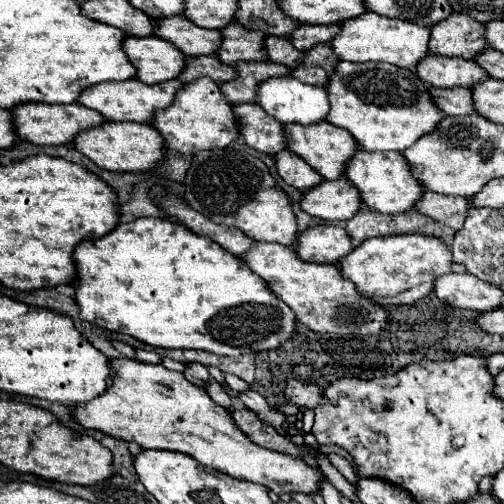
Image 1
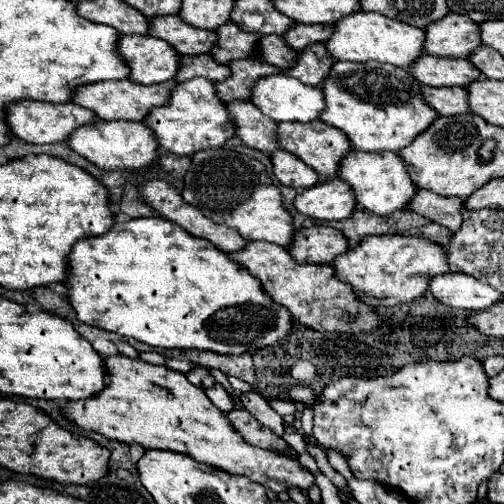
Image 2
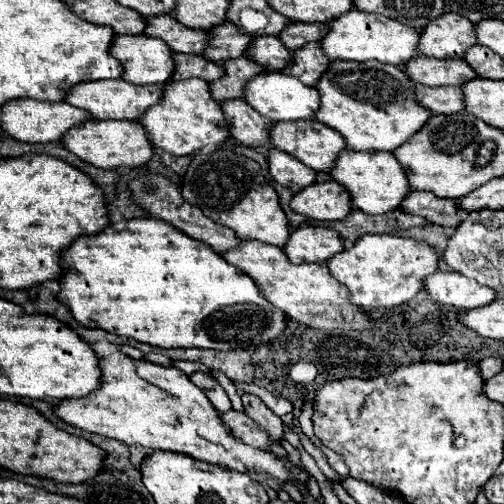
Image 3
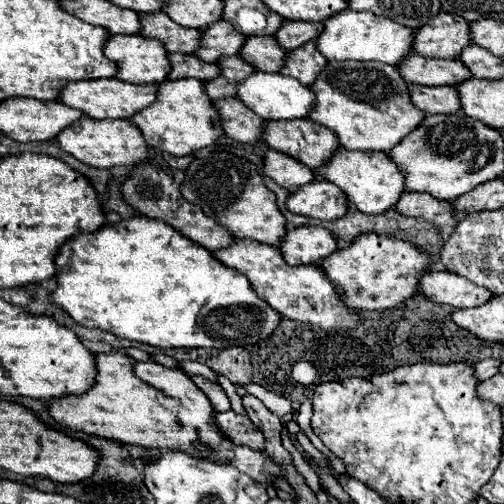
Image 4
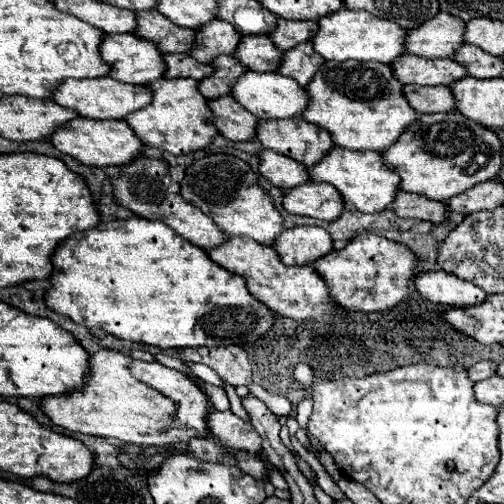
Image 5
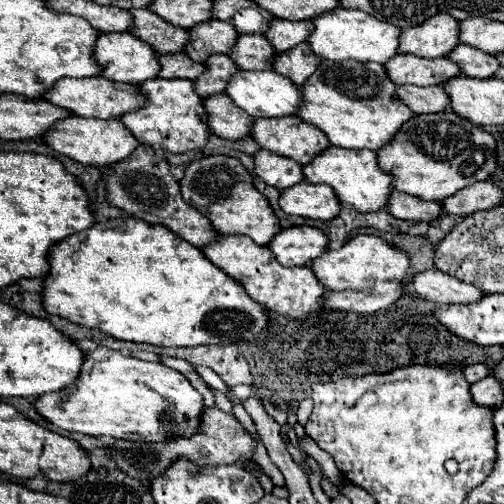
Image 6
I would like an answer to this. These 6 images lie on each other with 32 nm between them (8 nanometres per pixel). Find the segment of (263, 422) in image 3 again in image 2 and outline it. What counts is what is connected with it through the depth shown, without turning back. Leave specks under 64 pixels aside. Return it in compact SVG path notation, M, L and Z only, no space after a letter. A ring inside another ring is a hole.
M244 392L240 394L240 400L242 400L242 406L262 424L262 426L268 426L274 434L282 436L284 434L284 420L278 412L274 412L270 408L270 404L258 394L258 392Z

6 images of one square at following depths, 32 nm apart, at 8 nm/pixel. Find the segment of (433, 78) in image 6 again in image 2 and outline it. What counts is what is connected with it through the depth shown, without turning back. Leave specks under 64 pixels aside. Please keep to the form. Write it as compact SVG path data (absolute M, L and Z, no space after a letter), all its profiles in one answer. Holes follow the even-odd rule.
M420 56L412 64L412 76L426 86L468 86L484 74L464 58L436 58L436 56Z

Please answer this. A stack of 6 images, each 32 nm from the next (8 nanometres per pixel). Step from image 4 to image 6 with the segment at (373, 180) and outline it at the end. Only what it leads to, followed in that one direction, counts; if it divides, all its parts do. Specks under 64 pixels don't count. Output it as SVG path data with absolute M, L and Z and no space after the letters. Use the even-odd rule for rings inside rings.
M330 146L318 158L314 158L308 166L304 166L304 176L312 184L328 184L334 188L342 204L354 206L358 212L376 212L388 206L388 196L392 194L392 176L388 172L380 172L376 164L376 152L368 150L348 150Z

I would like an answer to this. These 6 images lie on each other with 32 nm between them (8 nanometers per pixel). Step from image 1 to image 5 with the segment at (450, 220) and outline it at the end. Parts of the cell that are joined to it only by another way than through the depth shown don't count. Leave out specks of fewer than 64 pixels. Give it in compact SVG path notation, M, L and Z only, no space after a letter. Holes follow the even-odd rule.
M398 192L392 208L402 218L420 218L420 220L428 220L436 226L446 224L450 218L446 202L428 200L426 196L416 196L410 192Z

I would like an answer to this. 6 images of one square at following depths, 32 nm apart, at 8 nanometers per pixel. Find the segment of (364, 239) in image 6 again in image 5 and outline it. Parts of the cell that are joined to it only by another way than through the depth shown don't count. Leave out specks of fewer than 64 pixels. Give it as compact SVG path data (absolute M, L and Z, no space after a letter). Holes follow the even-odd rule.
M366 232L358 234L342 250L332 250L314 262L318 274L330 286L330 296L348 312L378 312L396 306L410 296L420 258L402 242Z

